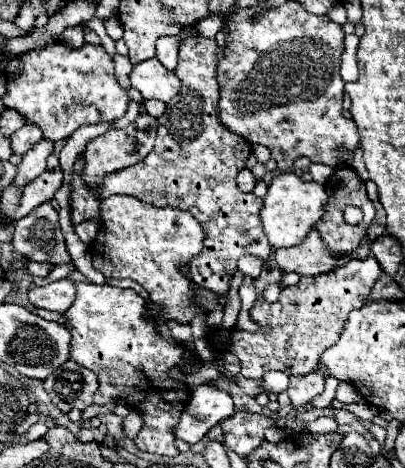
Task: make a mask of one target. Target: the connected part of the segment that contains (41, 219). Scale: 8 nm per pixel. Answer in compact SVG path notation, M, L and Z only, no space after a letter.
M43 203L15 221L13 247L15 253L29 261L49 265L73 263L59 225L59 215L51 203Z

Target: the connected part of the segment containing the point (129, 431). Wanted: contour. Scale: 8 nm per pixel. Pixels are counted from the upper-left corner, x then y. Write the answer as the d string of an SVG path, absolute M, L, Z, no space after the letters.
M131 409L129 414L123 419L124 434L131 440L134 440L142 429L144 421L136 409Z

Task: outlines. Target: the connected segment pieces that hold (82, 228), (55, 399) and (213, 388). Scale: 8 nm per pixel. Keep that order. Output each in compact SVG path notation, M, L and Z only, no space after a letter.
M87 219L87 221L79 223L79 225L75 225L77 237L81 241L85 241L85 243L91 243L93 237L97 235L97 231L99 231L99 219Z
M69 359L45 379L43 387L51 397L51 403L55 403L63 413L69 413L71 409L83 411L93 403L97 377L93 371Z
M211 383L199 385L189 395L181 421L175 427L175 435L187 443L197 443L211 427L233 413L233 397L227 391Z

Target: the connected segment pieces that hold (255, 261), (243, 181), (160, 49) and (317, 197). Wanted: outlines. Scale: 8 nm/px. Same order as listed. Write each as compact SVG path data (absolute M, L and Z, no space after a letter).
M247 255L247 257L241 257L241 259L239 259L239 271L241 271L243 275L249 275L249 277L257 279L259 273L261 273L261 269L263 269L263 261L261 261L259 257Z
M241 169L239 171L239 175L237 175L237 185L239 185L239 189L241 191L253 191L253 187L255 187L255 177L253 177L253 173L249 171L249 169Z
M169 35L169 37L157 39L157 59L171 71L177 67L179 43L181 43L181 39L177 35Z
M279 173L277 177L273 177L261 207L261 223L269 243L275 249L293 247L301 243L301 239L311 231L311 227L325 213L325 205L327 205L327 193L321 183L303 181L295 173Z

